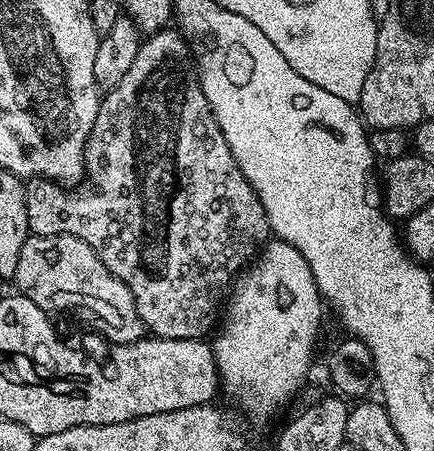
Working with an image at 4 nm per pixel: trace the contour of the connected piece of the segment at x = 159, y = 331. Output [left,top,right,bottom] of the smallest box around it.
[25,27,270,339]

